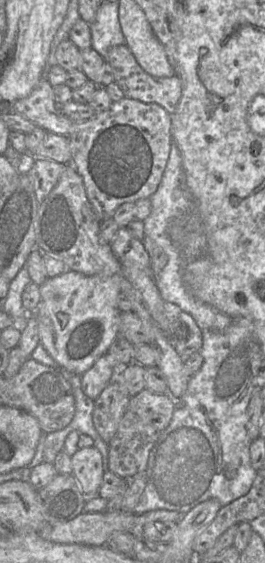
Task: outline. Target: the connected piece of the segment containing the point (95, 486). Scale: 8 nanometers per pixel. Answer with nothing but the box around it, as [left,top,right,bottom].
[71,447,107,496]

